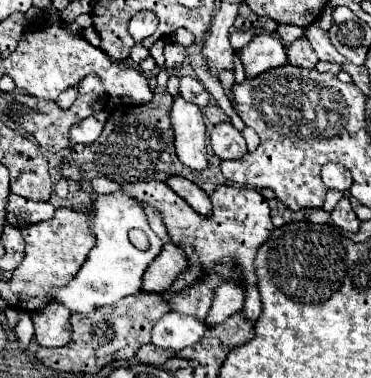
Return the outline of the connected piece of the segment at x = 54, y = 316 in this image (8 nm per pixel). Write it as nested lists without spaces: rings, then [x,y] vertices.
[[[52,302],[50,306],[38,310],[34,314],[34,328],[36,328],[36,340],[40,346],[66,346],[72,338],[72,324],[70,324],[70,316],[72,312],[66,310],[64,306],[58,306],[56,302]]]

